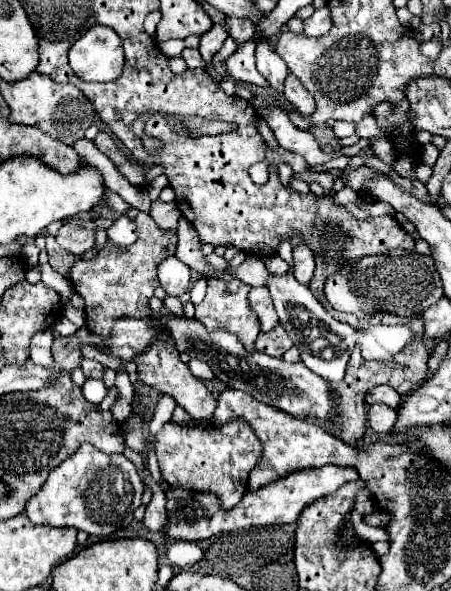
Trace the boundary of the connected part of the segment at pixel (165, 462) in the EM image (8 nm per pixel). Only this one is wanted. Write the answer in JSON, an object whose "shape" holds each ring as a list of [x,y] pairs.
{"shape":[[[233,419],[221,427],[181,427],[169,421],[155,435],[155,453],[163,479],[171,487],[215,493],[219,497],[221,509],[227,511],[233,509],[245,495],[249,473],[261,461],[263,447],[253,427],[249,427],[249,423],[243,423],[241,419]]]}

